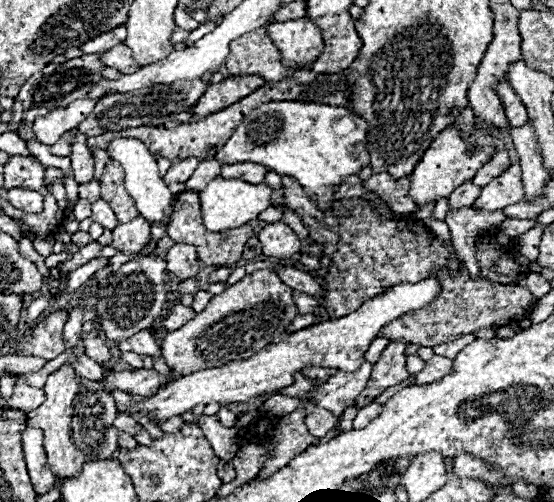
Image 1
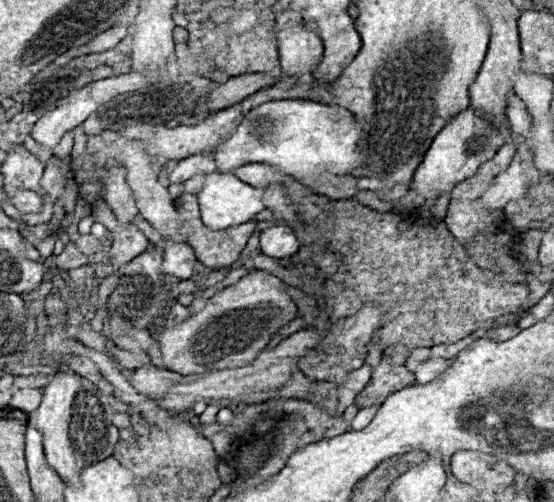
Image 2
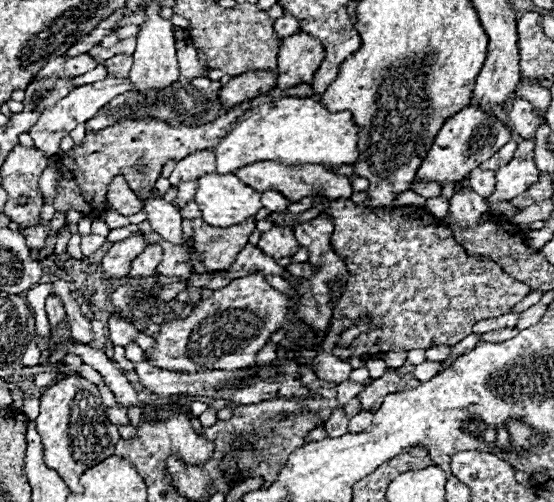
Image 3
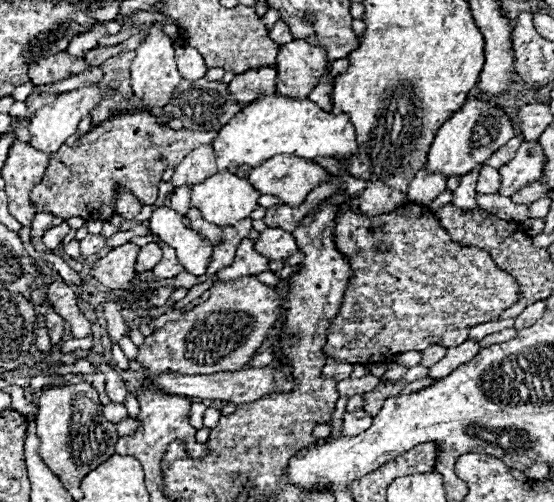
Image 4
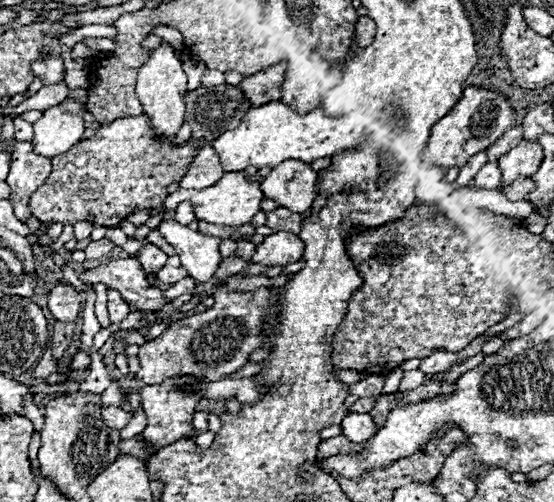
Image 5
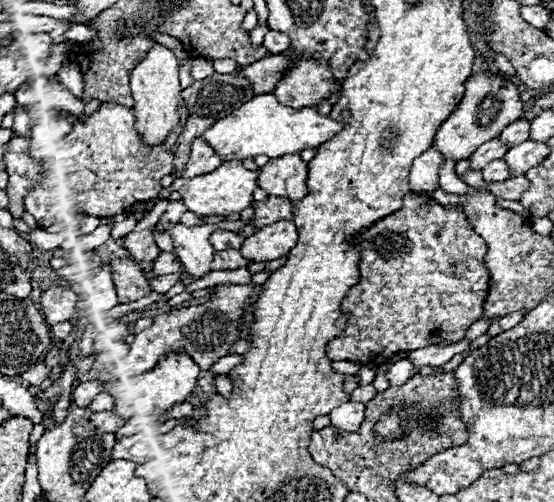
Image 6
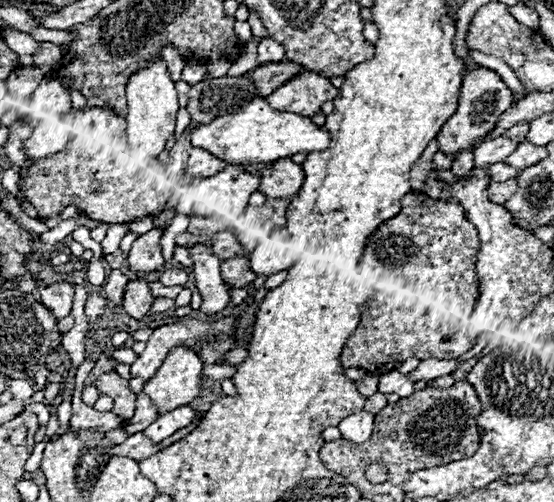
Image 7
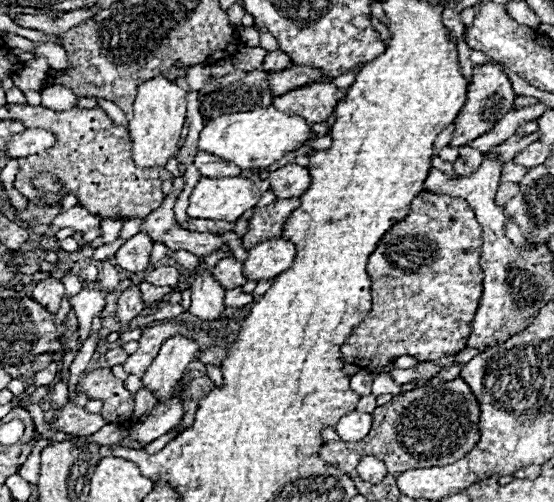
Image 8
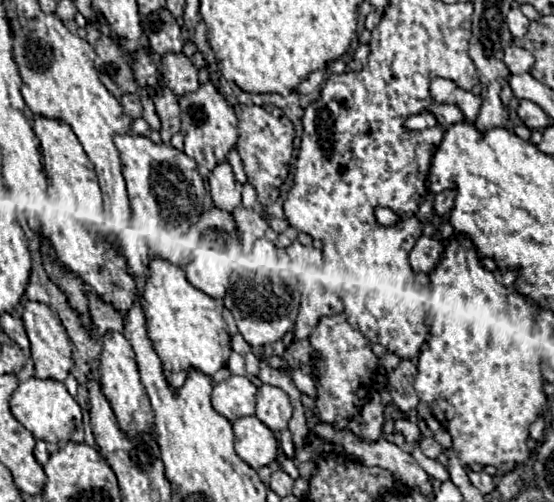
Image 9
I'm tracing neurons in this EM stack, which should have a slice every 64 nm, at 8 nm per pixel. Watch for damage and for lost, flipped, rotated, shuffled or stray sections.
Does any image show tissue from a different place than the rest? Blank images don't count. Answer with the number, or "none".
9

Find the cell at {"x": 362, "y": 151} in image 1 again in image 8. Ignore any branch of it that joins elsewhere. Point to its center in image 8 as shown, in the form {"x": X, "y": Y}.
{"x": 258, "y": 139}

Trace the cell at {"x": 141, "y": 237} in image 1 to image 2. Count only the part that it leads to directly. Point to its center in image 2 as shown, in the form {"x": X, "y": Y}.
{"x": 133, "y": 243}

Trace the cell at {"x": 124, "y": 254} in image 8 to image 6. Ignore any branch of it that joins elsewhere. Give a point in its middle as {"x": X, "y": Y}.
{"x": 140, "y": 244}

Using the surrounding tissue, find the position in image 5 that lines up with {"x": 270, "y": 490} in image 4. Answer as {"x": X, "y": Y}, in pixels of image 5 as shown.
{"x": 275, "y": 494}

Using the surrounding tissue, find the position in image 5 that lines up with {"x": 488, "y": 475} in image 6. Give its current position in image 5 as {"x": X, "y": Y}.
{"x": 495, "y": 485}

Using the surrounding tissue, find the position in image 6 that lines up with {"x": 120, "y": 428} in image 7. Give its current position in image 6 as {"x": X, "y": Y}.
{"x": 116, "y": 432}

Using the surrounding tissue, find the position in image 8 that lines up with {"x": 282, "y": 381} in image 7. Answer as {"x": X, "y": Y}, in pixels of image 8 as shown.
{"x": 276, "y": 379}

